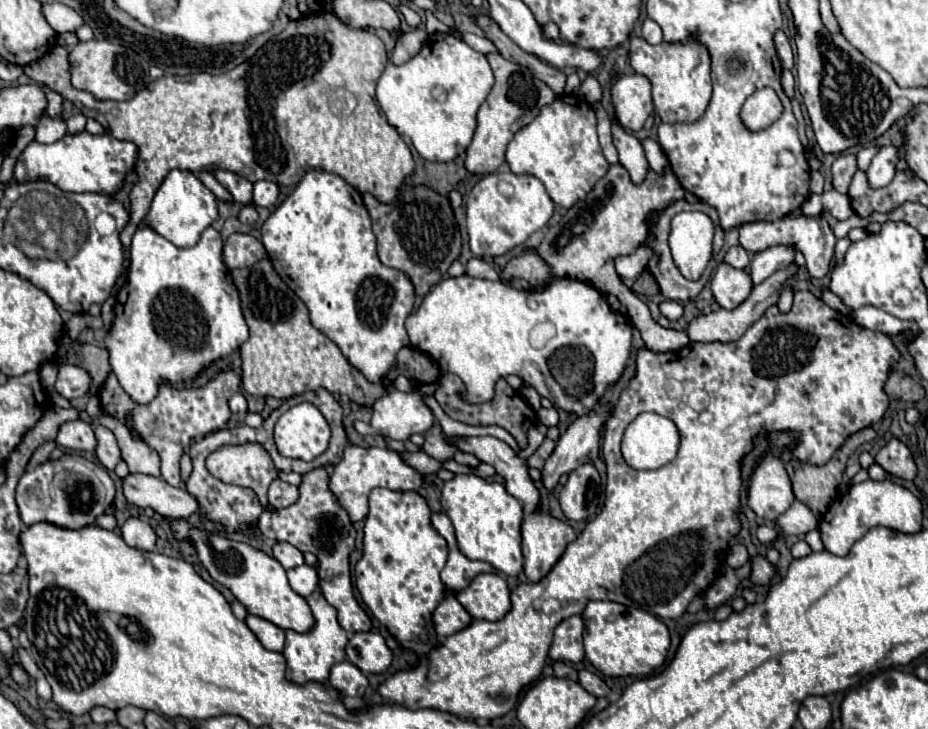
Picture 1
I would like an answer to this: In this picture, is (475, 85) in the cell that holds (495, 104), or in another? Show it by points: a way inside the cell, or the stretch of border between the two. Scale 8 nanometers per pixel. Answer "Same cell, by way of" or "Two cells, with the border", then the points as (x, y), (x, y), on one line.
Two cells, with the border (465, 155), (466, 149), (471, 144), (475, 133), (477, 112), (481, 104), (487, 99), (494, 84), (494, 74), (486, 55)

